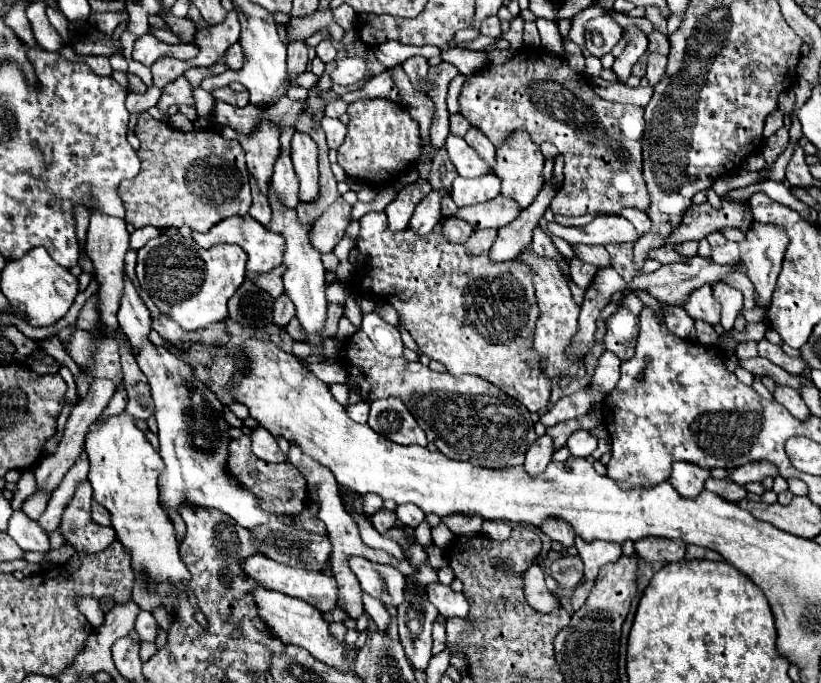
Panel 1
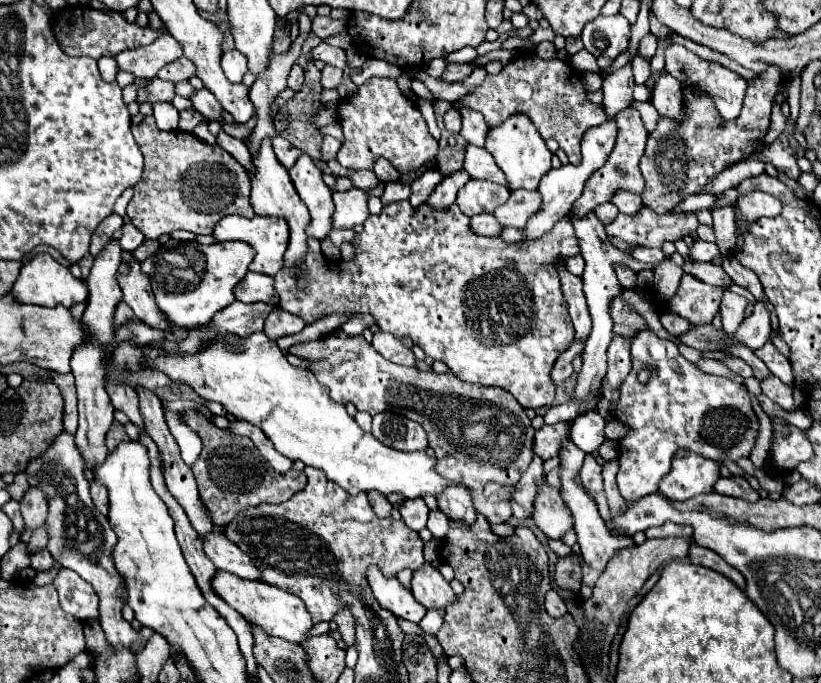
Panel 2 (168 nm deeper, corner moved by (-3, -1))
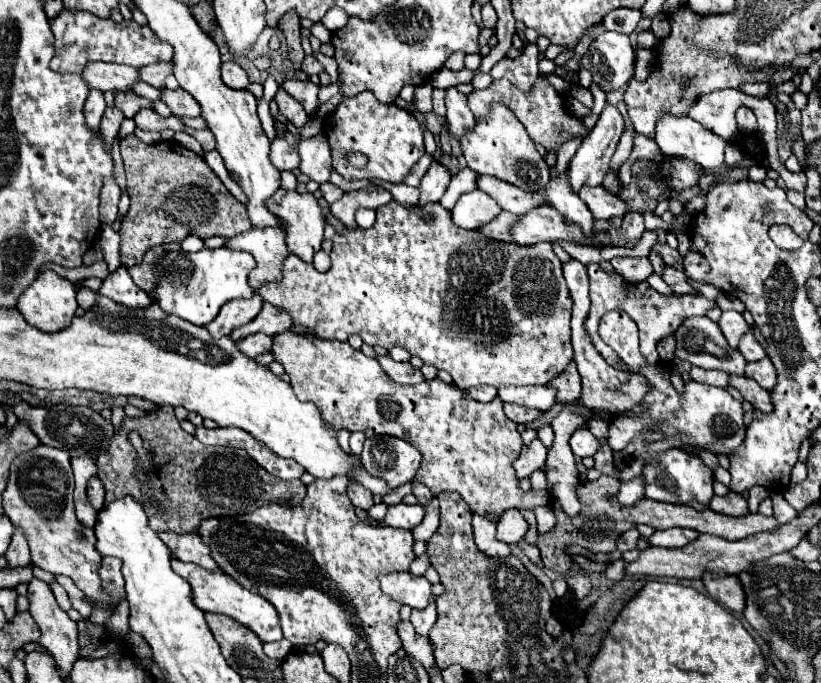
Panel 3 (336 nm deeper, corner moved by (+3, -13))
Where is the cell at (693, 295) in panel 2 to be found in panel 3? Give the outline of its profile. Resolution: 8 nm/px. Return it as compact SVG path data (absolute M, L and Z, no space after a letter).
M590 262L586 264L588 268L588 278L590 278L590 300L592 300L592 306L590 306L590 314L586 318L586 332L590 332L590 340L594 344L594 348L598 348L598 352L602 354L602 358L610 364L610 366L616 366L620 370L630 370L626 368L626 364L620 360L620 356L616 356L616 352L606 346L602 340L600 340L600 334L598 334L598 322L600 318L610 312L610 310L624 310L636 324L638 324L638 332L640 332L640 352L646 356L648 364L656 364L658 358L654 358L654 348L656 344L674 334L674 330L680 326L680 322L688 316L696 316L696 314L706 314L706 310L714 308L716 304L704 296L694 296L694 294L686 294L686 296L662 296L658 294L654 288L650 288L648 282L628 282L628 280L622 280L622 276L618 276L616 272L614 274L608 274L604 272L598 264Z

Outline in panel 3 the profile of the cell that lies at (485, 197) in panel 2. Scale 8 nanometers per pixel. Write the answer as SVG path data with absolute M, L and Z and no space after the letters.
M472 190L456 202L452 218L456 226L466 230L476 230L482 224L488 224L494 216L498 216L500 210L502 208L490 196L486 196L486 192Z

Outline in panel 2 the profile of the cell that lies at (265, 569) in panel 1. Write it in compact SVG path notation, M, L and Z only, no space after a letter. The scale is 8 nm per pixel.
M214 532L204 536L202 542L206 556L218 570L226 570L248 580L262 580L262 572L256 564L252 564L252 558L246 552L240 552L240 548L236 548L236 544L232 544L226 536Z

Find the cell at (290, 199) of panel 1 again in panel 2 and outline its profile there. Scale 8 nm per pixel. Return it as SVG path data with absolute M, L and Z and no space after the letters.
M276 136L272 138L272 146L274 146L274 152L276 152L276 158L280 160L280 164L284 168L292 168L292 164L298 160L298 156L302 154L296 146L292 146L288 140L284 140L282 136Z

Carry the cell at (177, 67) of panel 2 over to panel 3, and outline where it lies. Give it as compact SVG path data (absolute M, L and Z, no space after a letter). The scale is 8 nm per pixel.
M164 62L150 64L150 66L142 66L138 70L140 80L152 84L154 88L164 88L164 80L166 80L168 74L172 74L172 64L164 64Z

